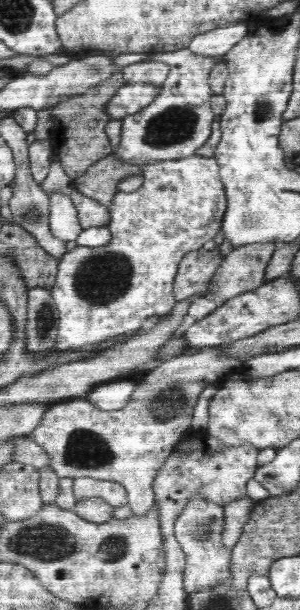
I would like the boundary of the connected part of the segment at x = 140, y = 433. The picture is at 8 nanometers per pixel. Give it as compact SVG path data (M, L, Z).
M207 347L193 354L173 356L159 361L146 373L143 381L135 386L127 405L113 411L103 411L85 398L71 398L53 403L45 411L41 423L29 434L51 458L50 466L59 478L90 477L105 481L119 482L128 495L128 506L133 515L147 515L155 496L153 480L159 468L172 453L175 445L191 429L192 417L199 394L210 384L219 383L225 375L244 364L239 357L222 355L218 348Z

